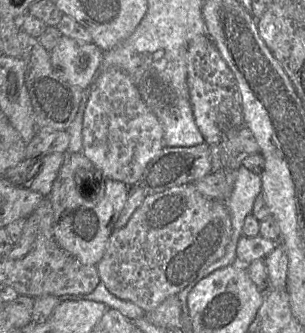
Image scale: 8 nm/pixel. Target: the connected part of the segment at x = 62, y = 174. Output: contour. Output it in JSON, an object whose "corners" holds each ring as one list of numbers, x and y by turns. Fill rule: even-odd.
{"corners":[[65,153,46,197,53,209,52,230,57,244,82,264,96,266,104,255,114,225,124,208,129,188,123,182,104,178,82,153],[98,180,102,181,102,190,93,197,93,182]]}

